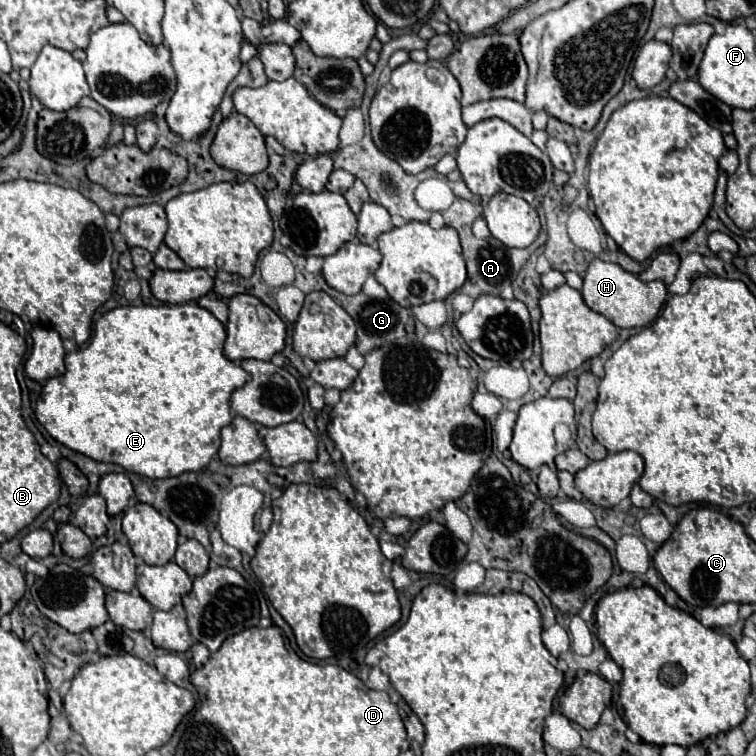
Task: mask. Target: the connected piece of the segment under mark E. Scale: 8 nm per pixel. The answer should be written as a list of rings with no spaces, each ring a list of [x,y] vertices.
[[[196,302],[190,304],[162,304],[160,306],[150,305],[127,305],[114,308],[110,312],[106,312],[94,328],[94,336],[90,338],[90,342],[86,346],[82,346],[80,350],[72,352],[66,356],[66,374],[58,376],[56,380],[48,380],[38,396],[36,402],[36,418],[38,422],[46,428],[46,432],[58,440],[60,444],[68,446],[74,452],[80,452],[92,460],[98,462],[112,462],[112,464],[120,464],[126,472],[136,472],[140,476],[146,478],[170,478],[170,476],[180,476],[182,472],[196,472],[202,470],[212,456],[218,452],[220,448],[220,430],[224,426],[228,426],[228,422],[232,422],[234,412],[230,408],[230,394],[244,386],[244,382],[248,382],[250,374],[244,372],[238,364],[234,364],[232,360],[228,360],[224,356],[224,340],[226,340],[226,328],[224,324],[206,308],[198,306]]]

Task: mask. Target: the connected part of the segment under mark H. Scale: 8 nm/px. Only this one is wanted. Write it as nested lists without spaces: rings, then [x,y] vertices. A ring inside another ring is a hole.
[[[594,258],[584,274],[584,286],[582,286],[584,302],[588,304],[588,308],[602,314],[618,328],[650,326],[656,320],[656,316],[666,300],[666,294],[668,294],[668,290],[666,290],[664,282],[660,282],[660,280],[644,282],[636,274],[620,268],[618,264],[604,262],[600,258]]]

